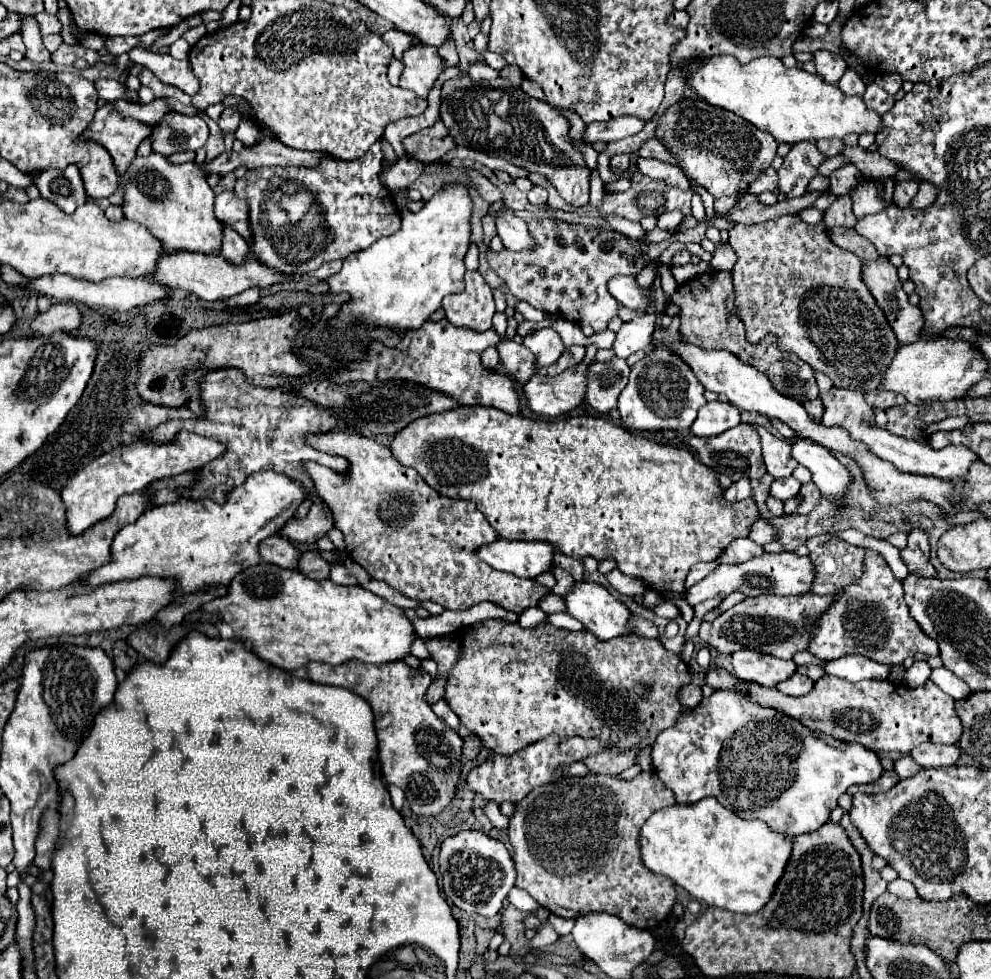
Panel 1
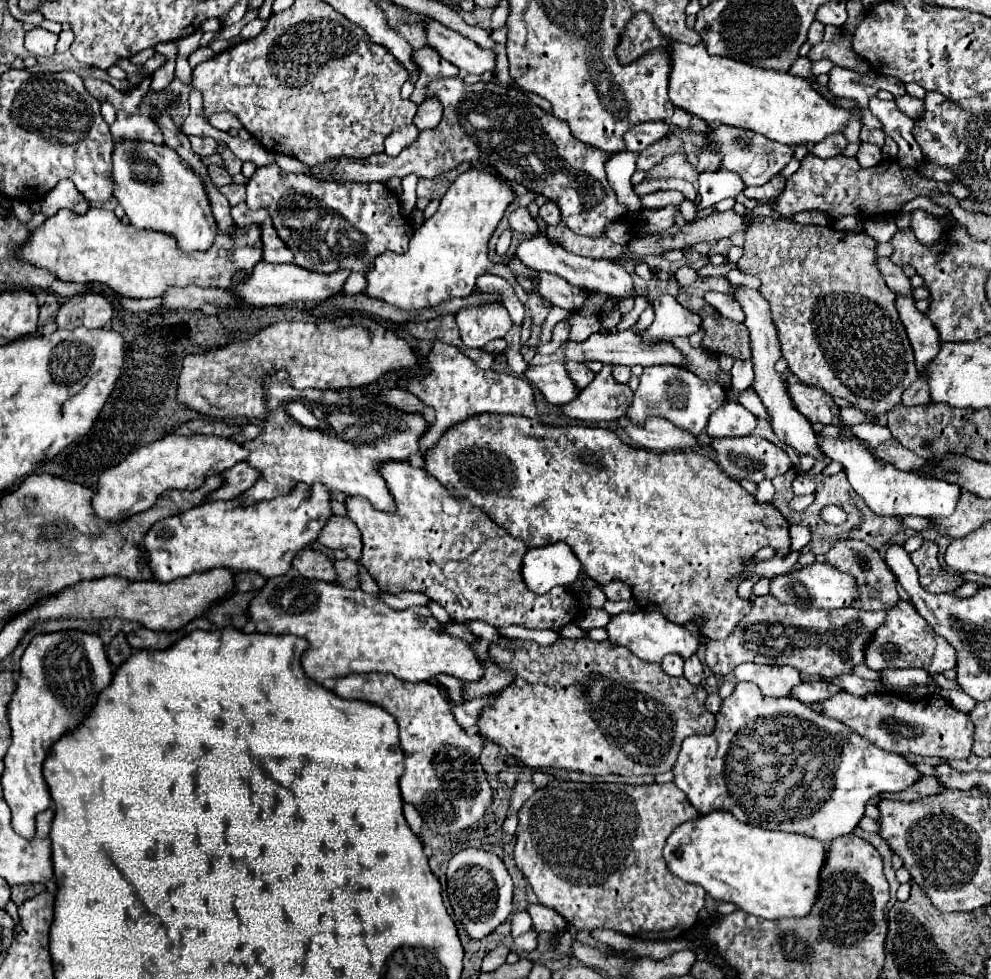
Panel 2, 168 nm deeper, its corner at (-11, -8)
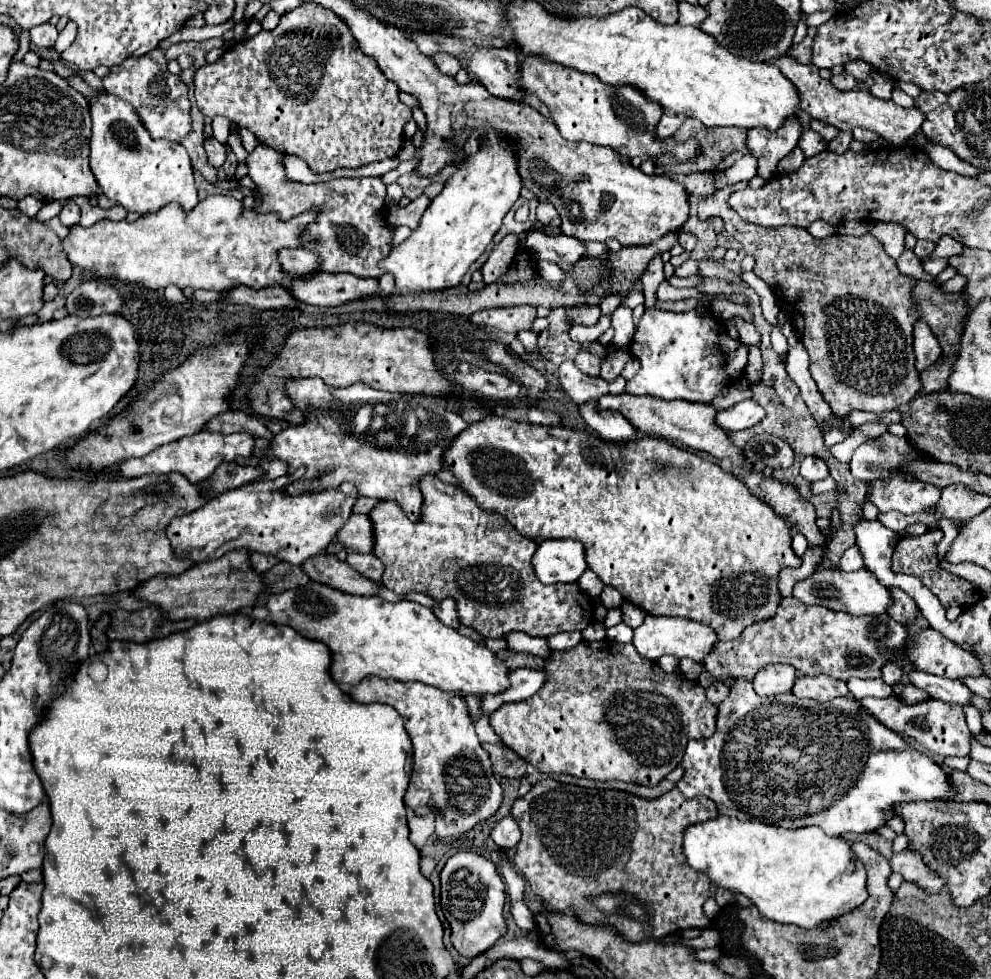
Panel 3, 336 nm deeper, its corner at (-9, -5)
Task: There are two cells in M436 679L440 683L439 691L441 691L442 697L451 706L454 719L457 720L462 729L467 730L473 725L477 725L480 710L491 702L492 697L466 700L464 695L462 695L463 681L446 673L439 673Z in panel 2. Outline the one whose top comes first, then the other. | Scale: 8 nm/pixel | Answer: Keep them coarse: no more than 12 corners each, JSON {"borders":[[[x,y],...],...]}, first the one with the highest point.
{"borders":[[[439,673],[437,682],[443,684],[450,699],[459,705],[466,701],[462,695],[464,682]],[[448,689],[439,691],[451,706],[454,719],[462,729],[477,725],[480,710],[491,702],[491,696],[466,700],[456,705]]]}

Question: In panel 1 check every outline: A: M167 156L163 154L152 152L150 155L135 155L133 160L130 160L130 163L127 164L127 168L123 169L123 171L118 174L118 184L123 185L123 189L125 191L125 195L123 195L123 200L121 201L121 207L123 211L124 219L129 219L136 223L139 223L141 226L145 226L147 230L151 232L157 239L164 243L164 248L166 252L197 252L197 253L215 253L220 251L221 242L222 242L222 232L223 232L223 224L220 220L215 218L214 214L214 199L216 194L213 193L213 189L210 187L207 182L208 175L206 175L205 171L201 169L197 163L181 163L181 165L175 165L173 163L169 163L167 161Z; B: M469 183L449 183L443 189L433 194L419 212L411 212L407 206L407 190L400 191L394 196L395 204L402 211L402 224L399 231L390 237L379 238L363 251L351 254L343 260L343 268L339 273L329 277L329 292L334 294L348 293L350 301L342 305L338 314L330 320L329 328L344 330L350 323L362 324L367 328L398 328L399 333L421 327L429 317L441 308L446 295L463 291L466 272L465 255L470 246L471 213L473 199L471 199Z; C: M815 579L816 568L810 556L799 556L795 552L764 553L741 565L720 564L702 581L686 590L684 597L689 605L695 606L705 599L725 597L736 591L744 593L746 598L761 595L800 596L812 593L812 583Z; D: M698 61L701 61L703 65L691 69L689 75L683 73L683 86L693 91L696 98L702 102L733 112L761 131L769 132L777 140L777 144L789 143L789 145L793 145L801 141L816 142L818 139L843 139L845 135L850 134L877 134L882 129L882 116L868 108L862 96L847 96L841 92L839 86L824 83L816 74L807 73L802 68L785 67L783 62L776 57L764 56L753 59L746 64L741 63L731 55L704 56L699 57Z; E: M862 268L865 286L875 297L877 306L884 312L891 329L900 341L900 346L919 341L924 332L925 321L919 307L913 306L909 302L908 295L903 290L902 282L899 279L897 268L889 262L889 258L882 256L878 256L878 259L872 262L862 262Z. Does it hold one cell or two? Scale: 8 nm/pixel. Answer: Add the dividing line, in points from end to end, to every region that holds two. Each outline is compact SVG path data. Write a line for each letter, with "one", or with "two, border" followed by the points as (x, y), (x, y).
A: one
B: one
C: one
D: one
E: one

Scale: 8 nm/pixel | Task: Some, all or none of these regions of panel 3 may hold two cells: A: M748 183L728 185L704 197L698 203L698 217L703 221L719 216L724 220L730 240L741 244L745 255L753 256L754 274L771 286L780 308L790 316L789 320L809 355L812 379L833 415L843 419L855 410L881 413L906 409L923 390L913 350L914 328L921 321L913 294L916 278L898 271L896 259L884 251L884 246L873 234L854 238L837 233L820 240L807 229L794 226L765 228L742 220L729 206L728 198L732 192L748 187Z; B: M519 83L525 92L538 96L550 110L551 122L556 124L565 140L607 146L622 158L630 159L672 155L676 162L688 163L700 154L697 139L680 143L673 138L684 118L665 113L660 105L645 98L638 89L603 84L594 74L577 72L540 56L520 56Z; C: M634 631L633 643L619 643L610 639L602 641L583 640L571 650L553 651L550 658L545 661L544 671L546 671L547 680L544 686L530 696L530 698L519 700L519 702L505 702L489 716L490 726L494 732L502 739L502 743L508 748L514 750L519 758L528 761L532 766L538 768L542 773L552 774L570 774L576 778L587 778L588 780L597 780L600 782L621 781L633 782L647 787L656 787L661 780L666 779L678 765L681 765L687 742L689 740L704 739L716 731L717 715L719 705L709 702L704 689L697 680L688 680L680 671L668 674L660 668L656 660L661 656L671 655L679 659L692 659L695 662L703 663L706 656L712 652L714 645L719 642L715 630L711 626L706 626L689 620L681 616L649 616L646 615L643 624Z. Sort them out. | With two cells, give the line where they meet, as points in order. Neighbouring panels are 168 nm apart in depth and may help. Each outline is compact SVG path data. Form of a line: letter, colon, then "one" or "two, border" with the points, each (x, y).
A: one
B: two, border (664, 112), (658, 119), (655, 133), (660, 137), (672, 136)
C: two, border (633, 642), (633, 646), (640, 655), (655, 661)

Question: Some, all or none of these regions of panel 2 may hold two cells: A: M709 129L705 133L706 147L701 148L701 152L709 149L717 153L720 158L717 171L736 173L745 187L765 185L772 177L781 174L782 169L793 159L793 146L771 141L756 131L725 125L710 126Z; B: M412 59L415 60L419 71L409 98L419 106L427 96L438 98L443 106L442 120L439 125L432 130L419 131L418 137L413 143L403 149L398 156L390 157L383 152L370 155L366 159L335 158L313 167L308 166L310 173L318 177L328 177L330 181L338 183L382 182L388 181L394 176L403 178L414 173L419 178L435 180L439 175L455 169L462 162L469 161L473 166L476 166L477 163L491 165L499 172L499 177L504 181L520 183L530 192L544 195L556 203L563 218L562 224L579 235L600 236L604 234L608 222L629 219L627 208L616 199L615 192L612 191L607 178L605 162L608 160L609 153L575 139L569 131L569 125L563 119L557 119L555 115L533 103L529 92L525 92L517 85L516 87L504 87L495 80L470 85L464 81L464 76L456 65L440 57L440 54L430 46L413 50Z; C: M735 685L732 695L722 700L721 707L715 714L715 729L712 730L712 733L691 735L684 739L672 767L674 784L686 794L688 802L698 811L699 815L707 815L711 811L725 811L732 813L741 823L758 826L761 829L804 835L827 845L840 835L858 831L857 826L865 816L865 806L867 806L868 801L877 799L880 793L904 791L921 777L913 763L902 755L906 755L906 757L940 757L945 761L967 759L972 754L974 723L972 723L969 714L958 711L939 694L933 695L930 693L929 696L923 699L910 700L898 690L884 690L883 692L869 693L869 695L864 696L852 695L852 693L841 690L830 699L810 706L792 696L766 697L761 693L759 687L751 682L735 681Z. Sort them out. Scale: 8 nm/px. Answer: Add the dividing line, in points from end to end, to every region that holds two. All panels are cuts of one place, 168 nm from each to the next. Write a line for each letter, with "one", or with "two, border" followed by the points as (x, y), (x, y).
A: one
B: two, border (459, 73), (430, 82), (424, 91), (426, 96)
C: two, border (813, 706), (821, 714), (845, 724), (883, 750), (901, 755)

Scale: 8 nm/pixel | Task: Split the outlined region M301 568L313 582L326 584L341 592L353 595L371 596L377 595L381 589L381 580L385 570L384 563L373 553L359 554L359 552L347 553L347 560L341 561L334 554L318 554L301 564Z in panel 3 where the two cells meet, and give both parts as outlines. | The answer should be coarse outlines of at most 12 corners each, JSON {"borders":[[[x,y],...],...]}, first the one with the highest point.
{"borders":[[[347,553],[346,563],[381,582],[384,563],[373,553]],[[334,554],[301,564],[313,582],[353,595],[377,595],[366,579]]]}

